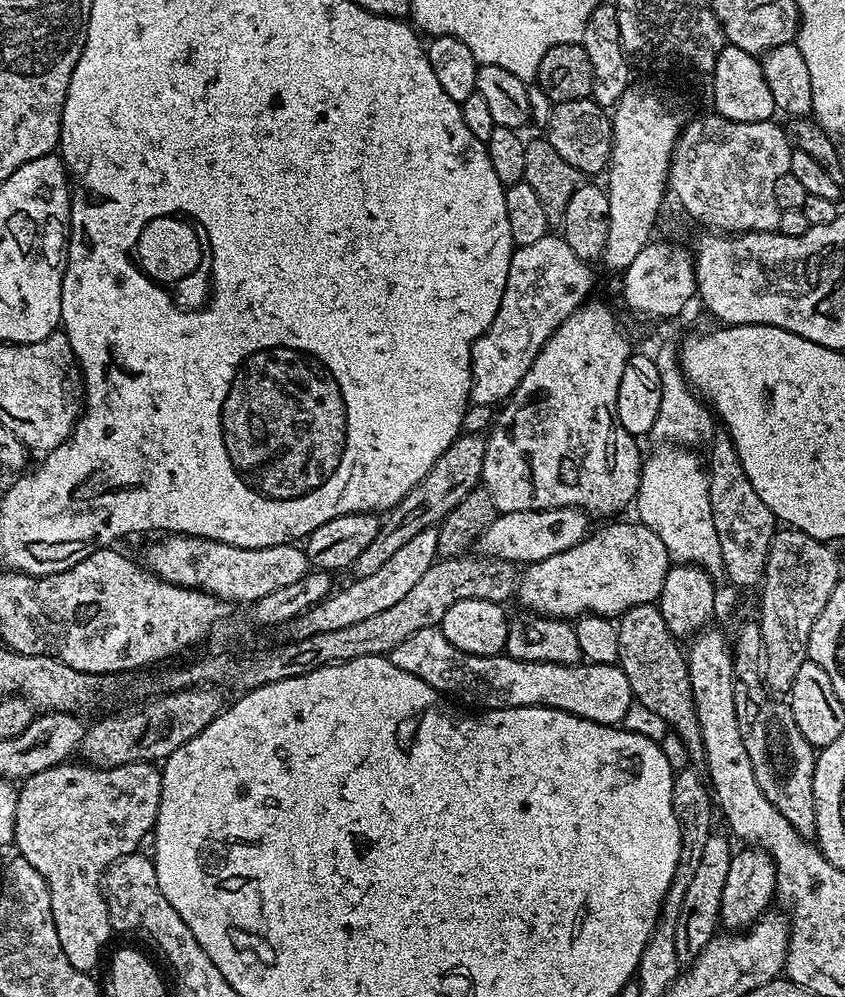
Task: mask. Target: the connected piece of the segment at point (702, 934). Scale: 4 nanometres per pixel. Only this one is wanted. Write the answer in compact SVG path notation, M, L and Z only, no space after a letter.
M713 831L712 835L706 838L706 846L702 846L698 866L694 866L694 878L690 878L690 886L686 886L686 894L682 897L682 910L678 910L674 930L674 950L678 954L678 962L681 966L697 963L704 949L708 947L721 927L722 890L726 886L726 874L730 870L734 851L733 845L728 845L729 837L723 831L721 832Z

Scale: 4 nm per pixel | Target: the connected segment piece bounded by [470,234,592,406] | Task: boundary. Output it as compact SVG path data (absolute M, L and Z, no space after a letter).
M549 234L530 242L530 246L519 246L510 258L510 274L506 278L506 290L502 294L502 306L494 314L494 322L485 330L472 348L472 385L470 400L476 404L496 404L500 406L511 397L512 391L522 382L526 370L538 358L542 346L562 326L562 322L574 314L574 310L589 299L588 291L592 288L592 272L587 263L570 250L570 246L559 235Z

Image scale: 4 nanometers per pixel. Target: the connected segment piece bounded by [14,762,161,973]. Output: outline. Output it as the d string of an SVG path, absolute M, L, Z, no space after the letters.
M65 762L54 766L50 770L42 770L42 774L34 774L23 781L18 788L18 814L14 818L14 848L17 848L19 859L30 862L42 874L46 886L50 890L50 910L54 914L54 930L58 930L58 942L62 942L62 954L74 966L74 970L91 973L92 967L100 960L100 955L104 952L104 947L108 944L108 939L114 936L114 929L108 917L108 907L104 901L104 890L102 881L106 869L114 862L118 862L123 856L131 856L136 851L138 842L141 841L142 834L155 829L156 815L160 805L160 774L161 769L155 763L122 765L117 768L97 768L87 762Z

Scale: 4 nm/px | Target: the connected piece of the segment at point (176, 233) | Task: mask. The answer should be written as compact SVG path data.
M172 208L172 212L156 212L156 216L148 216L144 224L140 224L140 232L136 232L136 240L124 248L124 260L128 260L128 268L144 280L144 288L152 288L152 296L164 296L164 300L176 300L176 292L184 292L187 288L200 288L205 301L216 296L216 248L212 248L212 236L208 236L208 224L196 216L196 212L184 212L184 208Z

